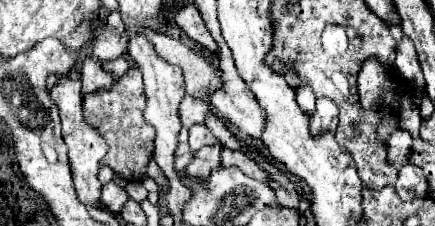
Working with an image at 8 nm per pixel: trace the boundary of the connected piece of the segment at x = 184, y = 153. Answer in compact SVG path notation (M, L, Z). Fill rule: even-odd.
M178 144L176 152L174 152L174 170L182 174L186 170L186 166L190 164L190 160L192 160L192 154L188 152L188 144Z

